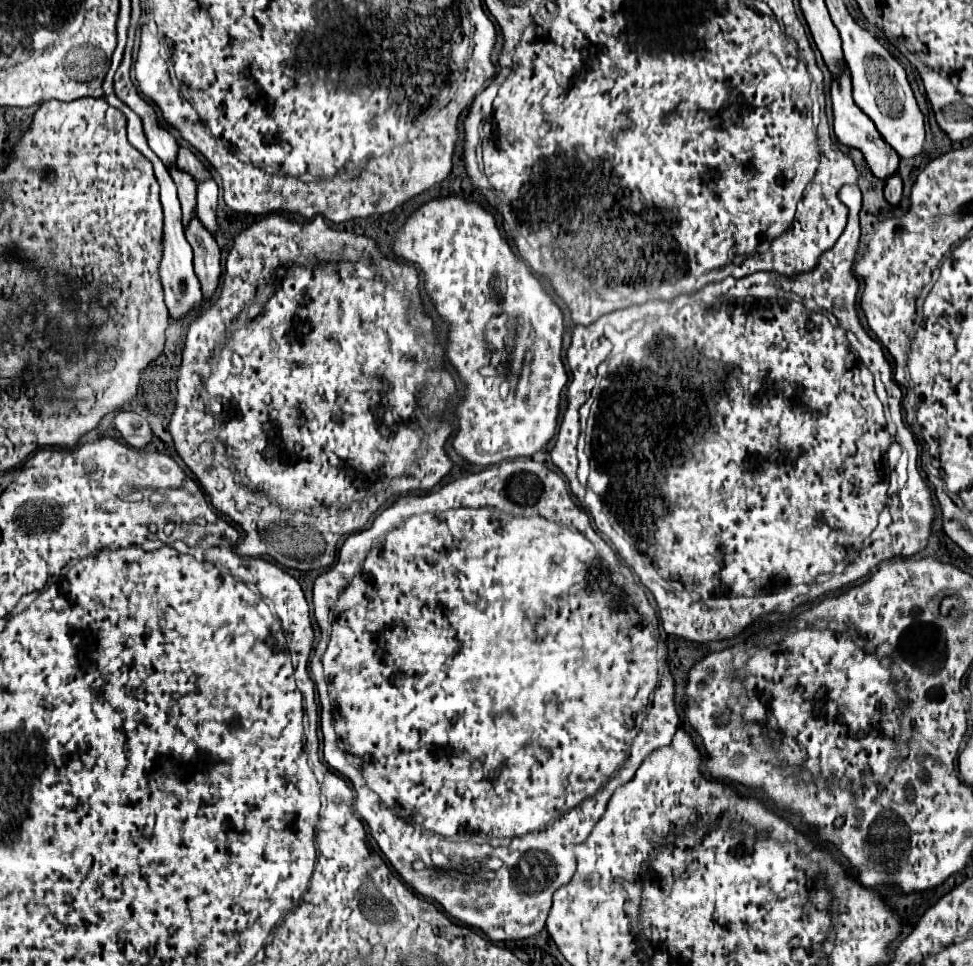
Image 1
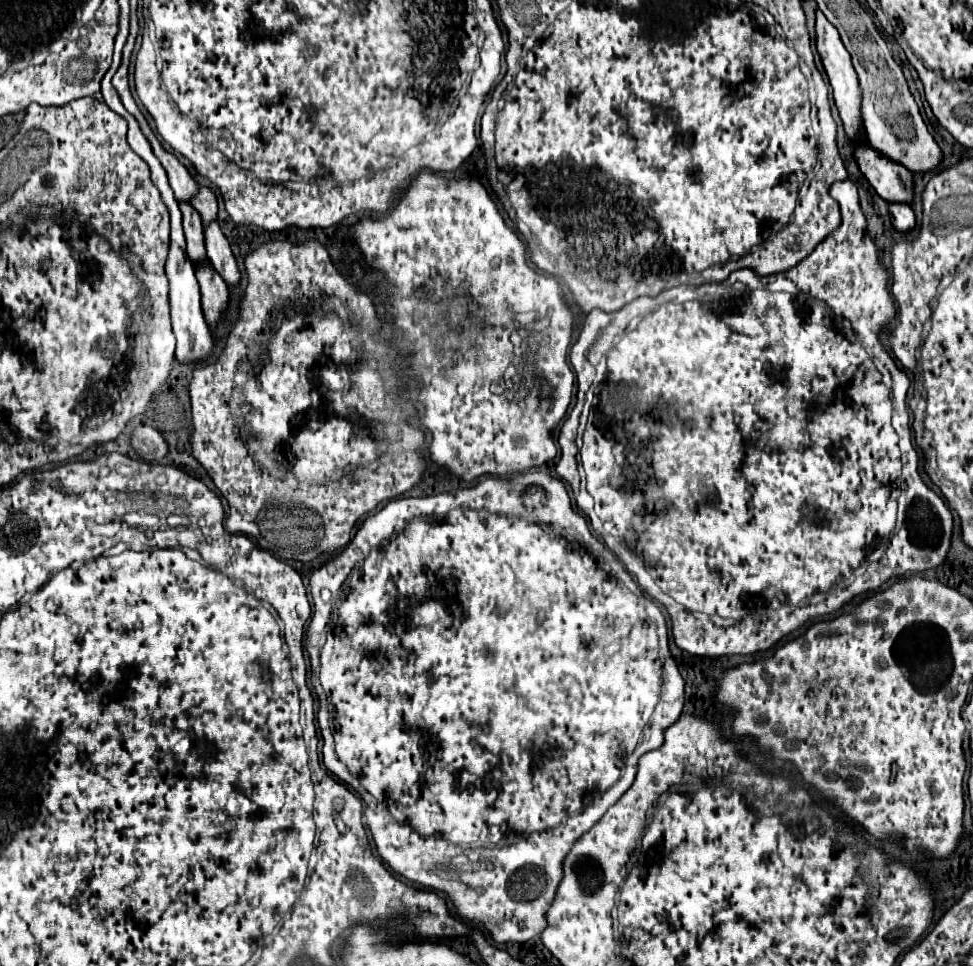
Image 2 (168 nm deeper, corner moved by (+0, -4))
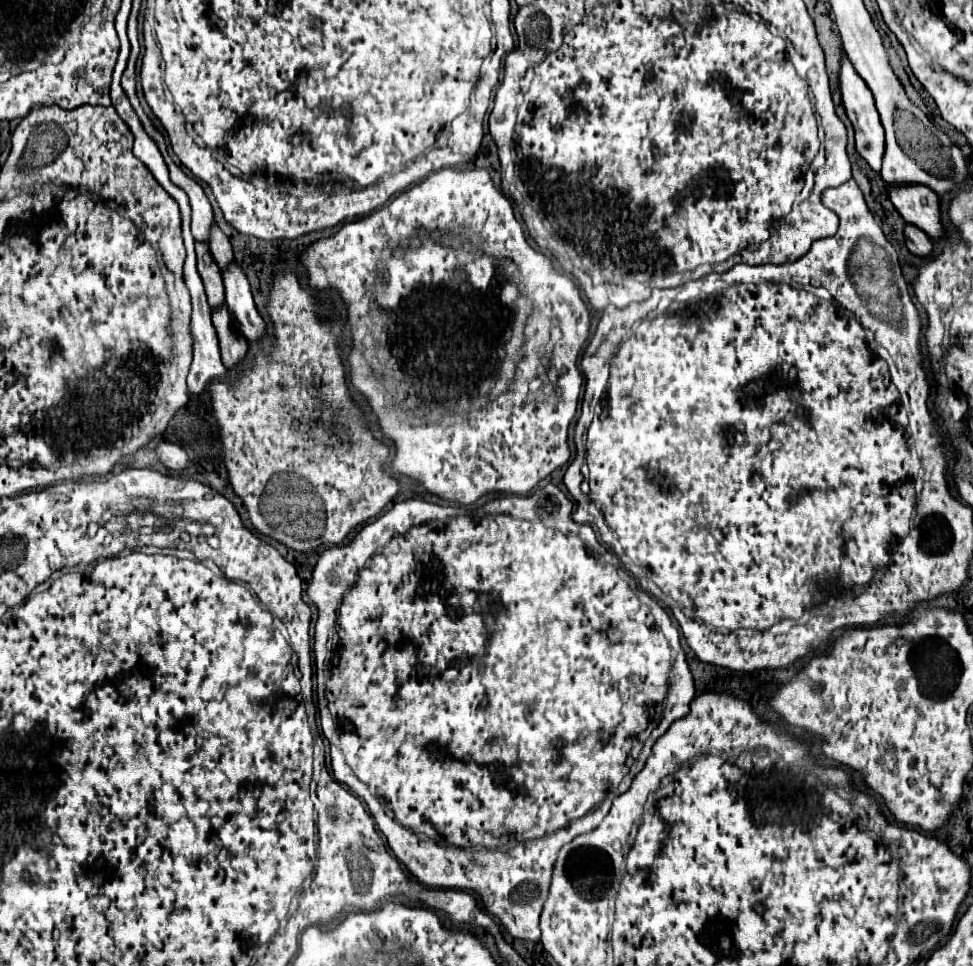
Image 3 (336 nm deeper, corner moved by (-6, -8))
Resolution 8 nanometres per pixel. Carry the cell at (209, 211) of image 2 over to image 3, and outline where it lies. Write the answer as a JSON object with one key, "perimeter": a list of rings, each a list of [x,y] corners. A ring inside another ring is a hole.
{"perimeter":[[[213,224],[213,228],[211,228],[209,248],[211,248],[211,254],[213,254],[213,258],[215,258],[219,268],[225,268],[225,264],[231,264],[235,260],[231,244],[229,244],[227,236],[217,228],[217,224]]]}

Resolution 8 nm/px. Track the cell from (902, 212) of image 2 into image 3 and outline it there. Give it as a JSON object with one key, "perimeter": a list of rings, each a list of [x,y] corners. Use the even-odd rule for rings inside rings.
{"perimeter":[[[907,224],[907,228],[905,228],[905,238],[907,238],[907,248],[911,254],[923,258],[933,252],[933,244],[931,244],[929,236],[911,224]]]}

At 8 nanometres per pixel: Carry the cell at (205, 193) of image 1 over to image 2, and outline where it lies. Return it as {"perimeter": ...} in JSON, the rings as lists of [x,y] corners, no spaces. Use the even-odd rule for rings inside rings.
{"perimeter":[[[213,220],[211,224],[205,226],[205,248],[207,248],[207,258],[211,260],[213,268],[221,274],[221,278],[229,286],[237,284],[241,280],[241,274],[239,274],[235,256],[229,248],[229,242],[223,236],[217,220]]]}

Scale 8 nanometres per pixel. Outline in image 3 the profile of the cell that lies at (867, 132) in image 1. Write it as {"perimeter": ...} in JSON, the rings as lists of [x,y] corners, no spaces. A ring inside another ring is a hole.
{"perimeter":[[[889,186],[889,198],[907,224],[917,226],[933,240],[945,238],[939,196],[927,186]]]}

